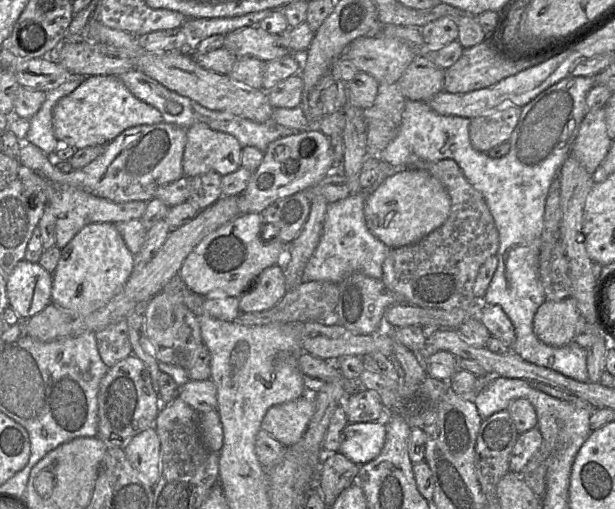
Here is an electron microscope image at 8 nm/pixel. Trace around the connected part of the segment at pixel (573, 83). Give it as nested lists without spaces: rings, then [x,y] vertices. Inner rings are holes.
[[[570,74],[538,94],[522,107],[517,125],[508,140],[510,150],[500,158],[491,158],[486,153],[479,152],[473,148],[469,137],[470,118],[441,115],[435,112],[427,102],[406,99],[397,135],[378,155],[371,155],[377,156],[380,160],[397,168],[406,168],[411,164],[411,160],[416,159],[431,162],[452,159],[459,165],[467,180],[484,197],[499,233],[498,267],[484,298],[481,299],[478,305],[480,303],[499,305],[503,309],[515,328],[516,340],[511,346],[512,352],[527,362],[546,367],[579,382],[589,381],[587,350],[574,341],[561,347],[545,344],[533,331],[533,319],[538,308],[546,300],[544,289],[539,279],[538,265],[549,188],[557,177],[563,162],[570,155],[580,125],[590,111],[586,103],[586,96],[593,86],[595,86],[594,76],[573,76]]]

